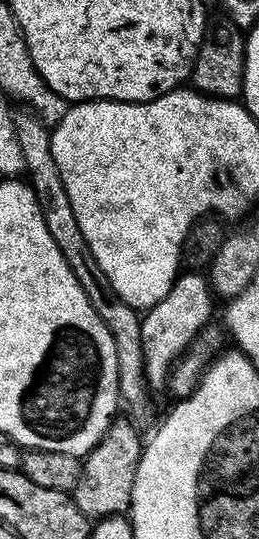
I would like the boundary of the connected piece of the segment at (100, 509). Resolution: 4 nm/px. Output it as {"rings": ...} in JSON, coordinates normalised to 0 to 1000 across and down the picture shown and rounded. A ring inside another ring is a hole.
{"rings":[[[483,772],[444,774],[417,801],[332,840],[317,852],[317,881],[278,911],[293,942],[324,950],[351,965],[425,961],[440,954],[483,955],[510,935],[510,898],[525,898],[525,868],[548,852],[556,813],[544,813],[537,792]]]}

